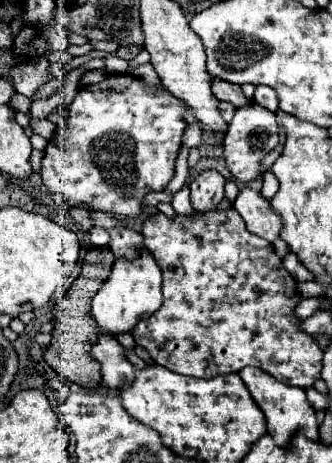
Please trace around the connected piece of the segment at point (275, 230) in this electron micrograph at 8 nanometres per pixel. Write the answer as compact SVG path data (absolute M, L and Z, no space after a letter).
M242 188L232 206L238 210L238 214L242 214L242 218L246 220L246 228L250 228L250 232L270 242L280 238L284 222L274 212L272 202L262 196L262 192L254 188Z

